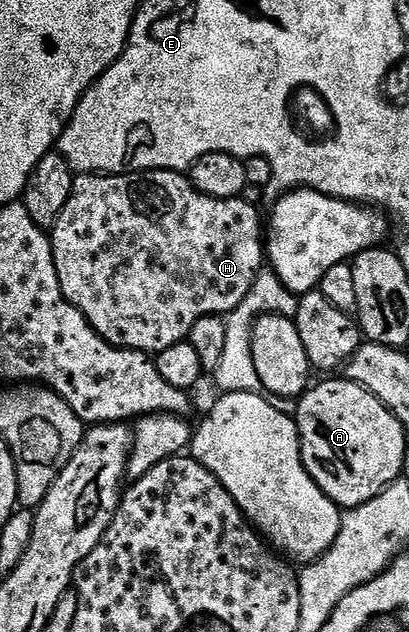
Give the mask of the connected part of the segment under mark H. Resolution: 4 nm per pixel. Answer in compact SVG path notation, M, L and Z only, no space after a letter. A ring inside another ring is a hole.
M149 169L142 173L118 173L105 175L102 173L85 173L77 176L72 183L72 194L62 207L62 215L58 215L56 224L50 230L52 238L52 254L54 267L58 271L58 283L62 287L62 295L94 327L102 339L120 349L137 349L140 353L155 355L166 351L166 347L174 347L174 343L188 340L188 332L203 317L227 315L246 299L246 291L254 287L254 279L261 276L266 265L266 233L262 228L262 217L243 196L230 199L214 199L205 193L199 193L191 180L183 172L174 169Z

